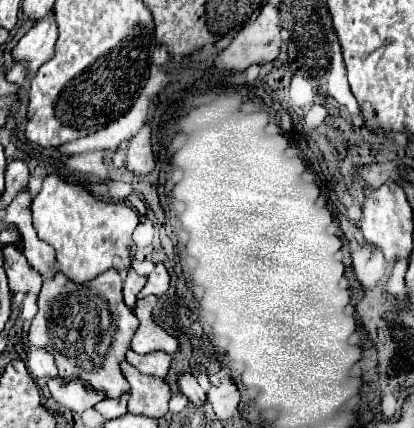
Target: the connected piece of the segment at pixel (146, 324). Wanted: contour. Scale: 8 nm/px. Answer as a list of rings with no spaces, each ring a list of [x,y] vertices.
[[[147,296],[143,300],[137,300],[137,306],[131,308],[139,320],[139,328],[131,340],[131,350],[137,354],[149,354],[155,350],[173,354],[179,346],[175,336],[171,336],[167,330],[163,330],[153,322],[151,312],[155,304],[157,304],[157,296]]]

